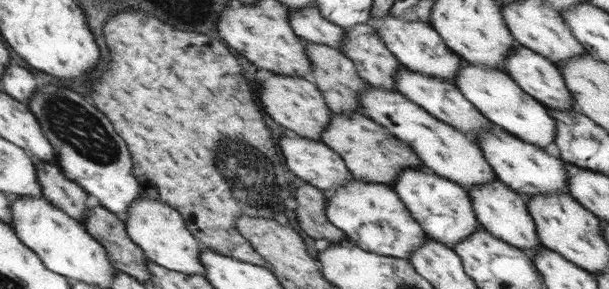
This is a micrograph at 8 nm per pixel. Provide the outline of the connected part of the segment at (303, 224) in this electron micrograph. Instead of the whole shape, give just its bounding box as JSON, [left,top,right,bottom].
[294,179,348,244]

